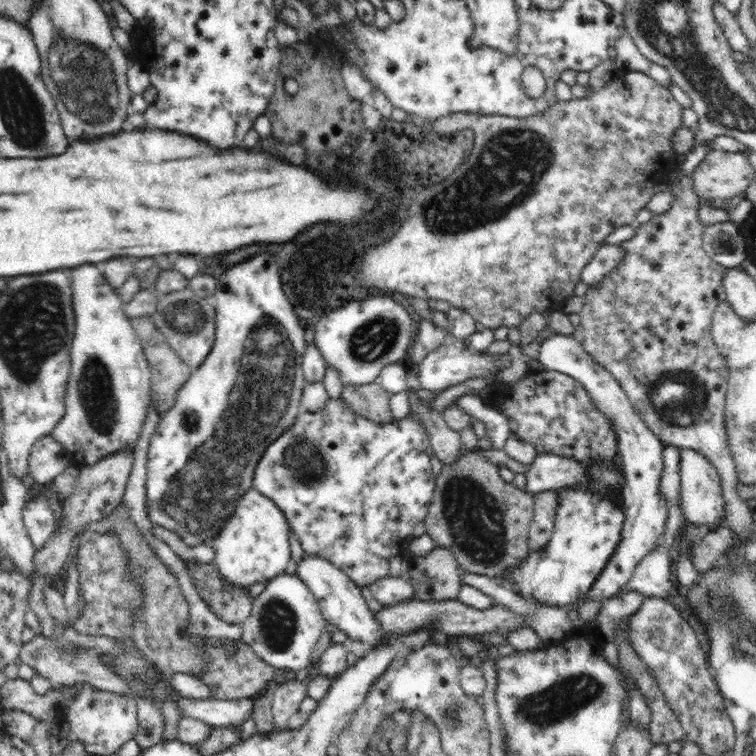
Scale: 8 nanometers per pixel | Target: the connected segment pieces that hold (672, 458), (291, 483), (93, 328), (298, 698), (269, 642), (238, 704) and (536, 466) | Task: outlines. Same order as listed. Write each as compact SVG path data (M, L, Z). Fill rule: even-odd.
M665 445L663 450L664 470L660 475L659 493L670 505L676 504L680 499L680 449Z
M330 399L326 403L326 408L318 412L304 412L299 414L296 422L284 432L276 437L272 444L264 450L264 456L260 458L258 466L253 474L252 486L264 496L272 499L276 506L283 512L287 519L289 529L292 530L301 543L304 554L320 555L326 560L335 564L343 570L357 585L370 585L375 580L389 576L389 562L396 556L410 558L408 545L411 543L414 527L419 522L423 522L428 514L429 504L434 496L436 486L436 476L432 471L430 456L426 454L425 447L429 444L428 433L420 419L410 414L402 420L394 421L390 424L379 425L360 415L356 415L346 403L340 399Z
M84 264L72 270L72 300L75 316L75 331L71 344L71 373L66 388L66 412L56 424L52 437L62 444L68 456L77 458L77 464L92 466L120 450L131 450L135 446L142 426L147 418L147 407L151 403L152 368L137 338L131 320L122 311L122 300L115 288L108 284L102 271L96 266Z
M290 680L275 690L271 712L275 728L281 730L287 726L292 714L295 714L300 703L307 697L306 687L309 682Z
M284 572L268 580L266 588L252 602L250 616L241 626L242 640L252 647L261 660L274 669L294 673L311 664L312 649L328 622L310 589L295 574Z
M180 695L177 702L171 703L179 708L181 716L195 718L211 727L240 728L240 724L251 718L252 698L238 700L194 699Z
M539 454L529 465L526 475L526 492L572 488L576 484L588 486L588 470L574 458L565 458L556 454Z

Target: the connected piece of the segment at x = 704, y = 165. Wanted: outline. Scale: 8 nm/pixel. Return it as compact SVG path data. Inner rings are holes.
M743 147L738 152L712 150L693 171L693 190L699 197L714 201L720 198L726 202L733 196L746 192L746 188L752 184L754 169L747 157L748 149Z

